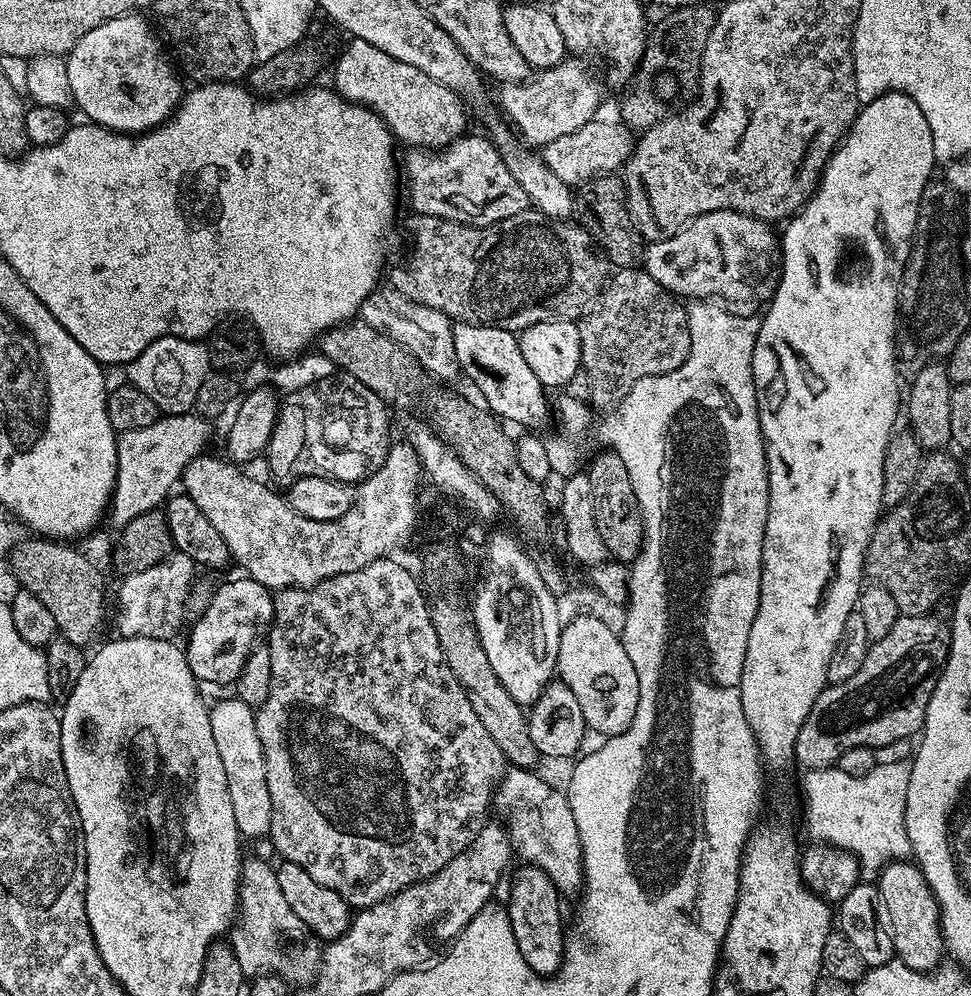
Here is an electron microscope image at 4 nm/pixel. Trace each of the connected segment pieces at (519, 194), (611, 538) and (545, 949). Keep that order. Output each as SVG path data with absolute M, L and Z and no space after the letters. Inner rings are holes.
M465 134L447 148L412 148L409 151L409 156L402 160L402 176L408 179L408 200L415 215L481 228L529 211L528 195L518 186L514 174L510 174L509 161L493 141L484 136Z
M605 450L593 458L588 468L588 488L592 491L590 507L594 510L594 522L598 522L606 550L617 561L635 560L640 547L644 545L644 519L634 494L634 486L630 482L630 474L626 474L626 462L622 462L620 453Z
M520 866L512 880L512 889L508 892L506 907L510 926L514 930L514 942L522 950L522 958L540 976L554 976L564 961L566 935L564 920L560 917L562 894L556 889L555 882L540 868Z

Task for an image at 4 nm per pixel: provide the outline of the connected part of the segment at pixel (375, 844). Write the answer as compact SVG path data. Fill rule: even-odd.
M396 558L375 560L370 562L370 566L362 566L362 570L350 570L350 574L326 578L312 588L281 588L275 593L272 605L272 626L266 633L272 675L270 698L255 709L272 807L270 841L287 863L302 866L314 882L322 882L322 886L337 892L349 908L372 907L419 880L438 874L446 862L470 846L484 825L489 823L488 811L493 811L494 797L504 778L506 761L498 742L494 742L486 726L482 726L482 718L474 714L474 706L470 706L466 690L458 678L454 678L454 670L446 666L438 634L434 634L434 622L430 622L428 597L417 573L415 576Z

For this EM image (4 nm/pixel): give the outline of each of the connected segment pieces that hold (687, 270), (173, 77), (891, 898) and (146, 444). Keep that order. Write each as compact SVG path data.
M714 210L710 214L702 214L697 220L691 220L680 232L649 243L644 249L642 268L643 271L650 274L650 278L654 278L654 282L658 282L658 286L662 286L677 298L685 298L684 296L692 296L688 298L724 298L720 296L728 296L731 292L753 292L756 296L768 298L775 292L778 279L778 236L777 233L776 236L772 233L772 228L773 225L769 221L759 220L756 216L747 216L734 210Z
M140 14L110 18L110 22L102 22L102 26L94 26L90 34L82 34L82 38L78 38L78 42L66 57L70 74L70 90L76 99L75 107L81 108L88 115L85 117L93 124L129 134L150 132L165 124L180 106L186 92L186 87L184 88L183 82L180 81L181 73L173 57L166 51L165 41L159 35L156 37L152 33L151 26L143 20L144 18Z
M911 859L891 860L880 869L875 886L894 938L895 959L919 972L931 973L941 963L940 955L945 955L946 945L940 929L940 907L922 870Z
M195 411L183 412L177 416L161 415L150 426L142 430L121 432L116 438L116 484L112 487L110 516L123 530L138 514L155 512L167 501L173 491L172 484L181 483L184 467L195 456L201 455L212 436L212 428L205 417Z

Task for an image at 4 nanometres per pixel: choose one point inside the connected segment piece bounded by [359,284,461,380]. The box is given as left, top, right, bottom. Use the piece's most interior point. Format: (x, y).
(427, 334)

